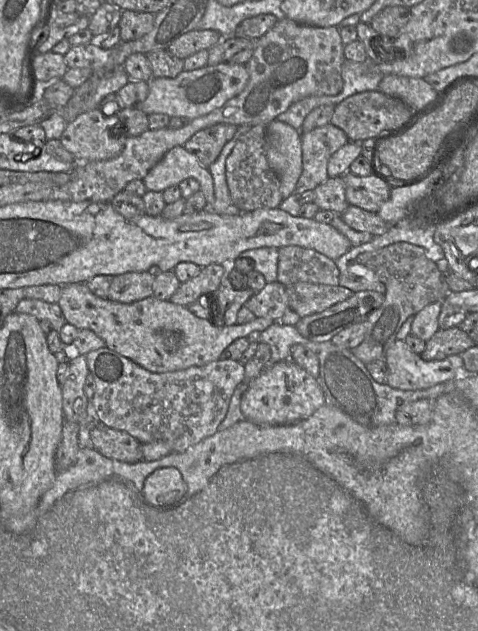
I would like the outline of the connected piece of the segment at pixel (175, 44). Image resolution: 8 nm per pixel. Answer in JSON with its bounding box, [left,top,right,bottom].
[167,30,221,60]

